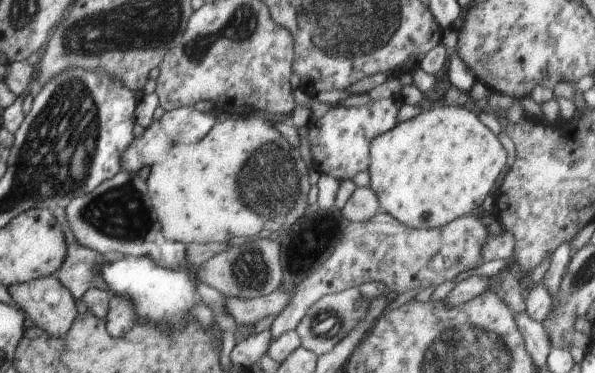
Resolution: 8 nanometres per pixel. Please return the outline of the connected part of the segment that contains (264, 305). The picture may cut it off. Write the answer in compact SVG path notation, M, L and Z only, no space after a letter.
M273 291L265 296L252 299L226 297L225 309L234 318L237 325L255 324L264 317L278 315L290 303L292 292Z

